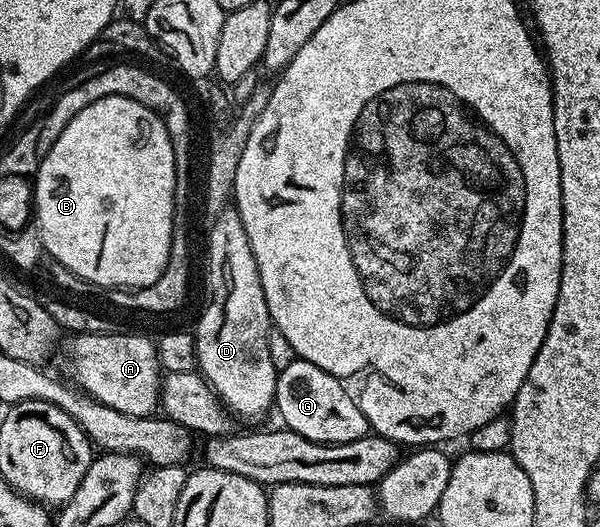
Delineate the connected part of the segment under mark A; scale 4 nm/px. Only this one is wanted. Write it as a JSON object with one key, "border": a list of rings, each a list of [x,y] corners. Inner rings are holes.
{"border":[[[126,331],[76,333],[66,339],[61,345],[66,376],[92,400],[134,417],[152,416],[160,408],[159,388],[163,386],[164,374],[159,368],[159,350],[154,340]]]}

